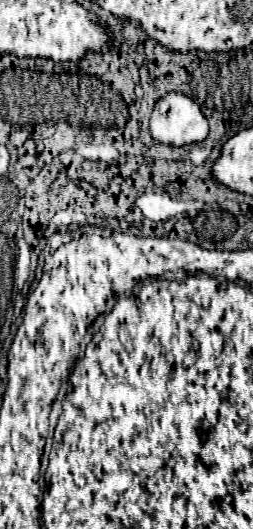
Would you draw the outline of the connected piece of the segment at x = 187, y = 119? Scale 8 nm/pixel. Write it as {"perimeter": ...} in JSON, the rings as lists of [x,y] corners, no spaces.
{"perimeter":[[[168,93],[152,111],[150,133],[158,143],[186,147],[208,137],[208,121],[192,99],[182,93]]]}

